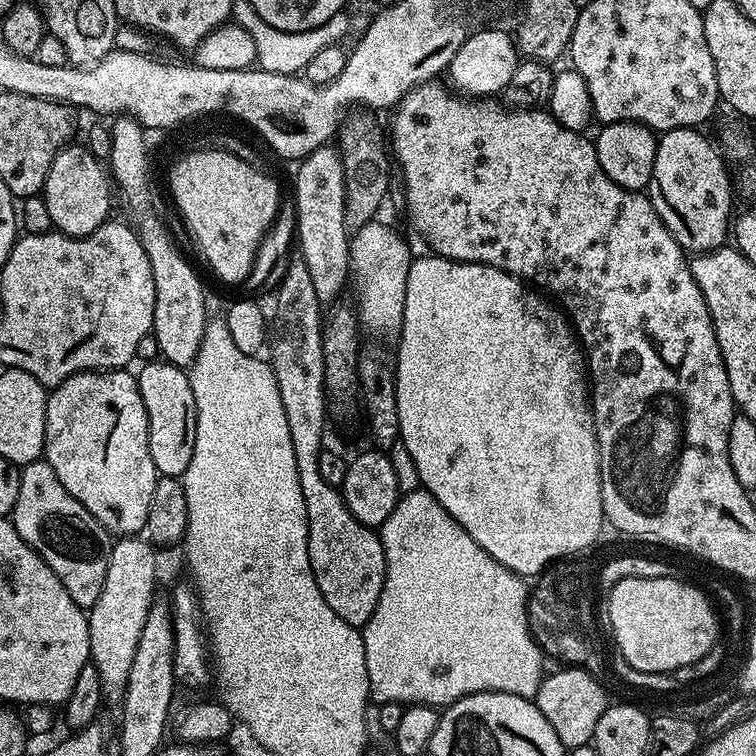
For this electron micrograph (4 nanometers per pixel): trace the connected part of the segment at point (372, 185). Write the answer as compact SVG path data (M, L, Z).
M356 110L351 114L345 115L339 129L338 129L338 144L342 149L342 155L344 158L344 185L346 186L346 202L344 203L344 225L347 226L349 230L357 230L366 226L372 220L377 219L378 213L376 211L379 210L380 207L384 204L384 199L388 196L388 160L390 164L390 156L386 151L386 136L380 133L380 124L376 121L377 113L372 110Z

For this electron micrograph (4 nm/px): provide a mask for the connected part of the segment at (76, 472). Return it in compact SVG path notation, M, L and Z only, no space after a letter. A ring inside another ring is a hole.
M117 370L115 372L79 372L66 382L62 382L57 388L47 393L48 405L46 406L46 426L44 427L44 454L43 459L47 460L54 474L58 474L58 482L98 518L98 522L113 537L123 538L134 536L145 531L148 515L150 514L150 498L154 498L154 486L158 479L158 473L154 466L154 458L150 458L150 442L148 441L148 419L146 418L146 406L142 406L142 394L138 390L138 382L135 375L128 370Z

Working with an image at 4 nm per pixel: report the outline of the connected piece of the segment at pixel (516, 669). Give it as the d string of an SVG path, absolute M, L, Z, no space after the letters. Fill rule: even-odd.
M417 490L403 493L393 512L378 531L382 550L386 554L386 578L382 594L378 598L378 606L374 606L374 614L364 623L362 629L371 699L377 705L399 701L404 706L414 704L447 706L475 692L505 692L529 698L535 697L542 679L542 671L540 672L542 651L532 639L531 630L528 628L529 585L509 568L502 566L502 562L490 558L490 554L486 554L486 550L482 550L482 546L478 546L478 542L474 542L474 538L470 538L470 534L466 534L466 530L462 530L462 526L458 526L454 518L450 518L450 514L446 514L446 510L442 510L442 506L429 492Z

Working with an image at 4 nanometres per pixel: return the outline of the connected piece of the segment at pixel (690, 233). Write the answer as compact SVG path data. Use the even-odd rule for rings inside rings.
M699 127L679 128L663 133L657 139L654 174L646 189L658 218L662 218L666 230L670 230L672 237L688 254L721 247L727 236L729 239L730 221L734 216L734 180L730 172L728 176L725 157L720 157L715 146L700 132L703 131Z

